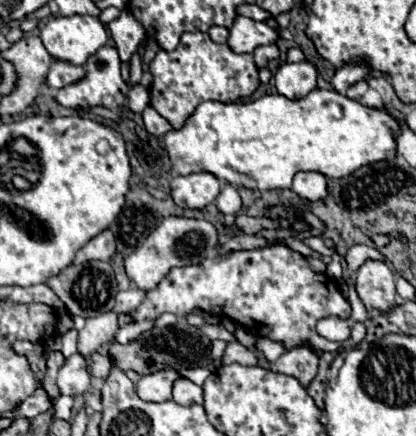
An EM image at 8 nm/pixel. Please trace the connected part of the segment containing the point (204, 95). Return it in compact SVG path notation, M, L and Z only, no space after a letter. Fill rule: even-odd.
M186 32L180 38L180 44L172 50L160 50L154 60L150 62L150 74L152 74L152 84L150 84L150 106L162 114L174 128L180 128L184 120L192 114L192 110L206 102L206 100L220 100L220 102L234 102L236 98L248 98L258 86L258 68L254 64L252 54L236 54L228 48L228 44L216 44L210 40L208 34L204 32Z

